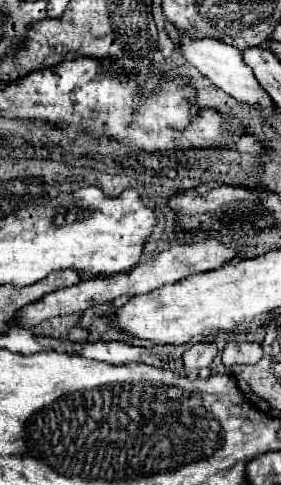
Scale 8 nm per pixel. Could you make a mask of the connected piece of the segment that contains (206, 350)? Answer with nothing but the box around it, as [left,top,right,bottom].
[183,342,217,376]

